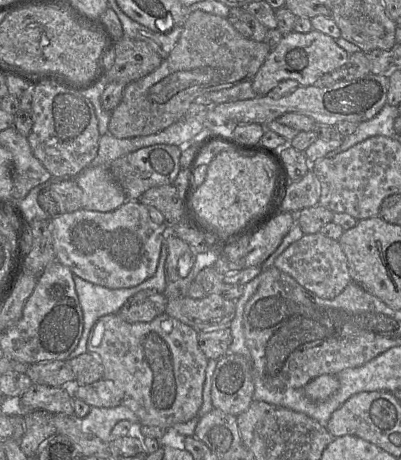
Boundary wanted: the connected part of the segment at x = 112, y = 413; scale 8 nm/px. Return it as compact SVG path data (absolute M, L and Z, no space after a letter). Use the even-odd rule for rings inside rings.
M122 404L109 408L91 407L89 413L80 420L80 424L84 431L93 433L108 444L111 440L111 431L120 420L140 425L137 415Z

